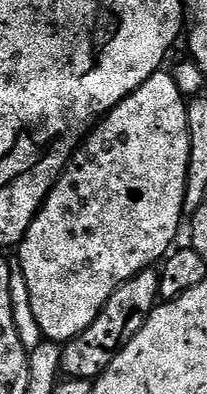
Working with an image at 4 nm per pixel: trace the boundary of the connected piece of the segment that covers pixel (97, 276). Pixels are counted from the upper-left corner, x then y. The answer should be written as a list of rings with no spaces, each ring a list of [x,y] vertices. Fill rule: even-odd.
[[[170,72],[154,73],[137,91],[133,91],[117,108],[112,109],[106,117],[96,124],[87,134],[82,145],[75,151],[74,157],[68,163],[59,181],[51,188],[50,195],[39,209],[33,223],[27,228],[27,233],[17,246],[17,259],[21,263],[21,271],[25,271],[25,283],[29,283],[29,303],[33,303],[33,315],[37,319],[37,327],[41,327],[44,338],[56,343],[72,341],[85,327],[97,319],[97,315],[105,307],[105,303],[113,295],[113,291],[121,288],[133,275],[143,269],[150,269],[156,263],[162,262],[167,254],[172,252],[176,244],[175,236],[179,233],[179,224],[185,221],[183,200],[187,186],[187,164],[189,163],[189,131],[187,130],[187,101],[183,92],[177,87],[174,76]]]

